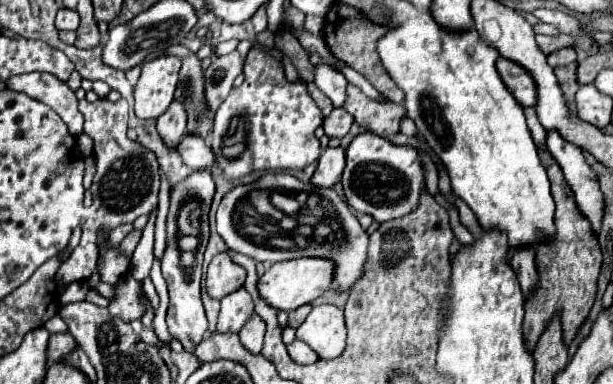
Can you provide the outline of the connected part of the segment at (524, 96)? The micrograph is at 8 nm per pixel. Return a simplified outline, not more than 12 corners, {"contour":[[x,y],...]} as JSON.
{"contour":[[497,60],[501,80],[521,106],[535,106],[537,84],[519,64]]}

